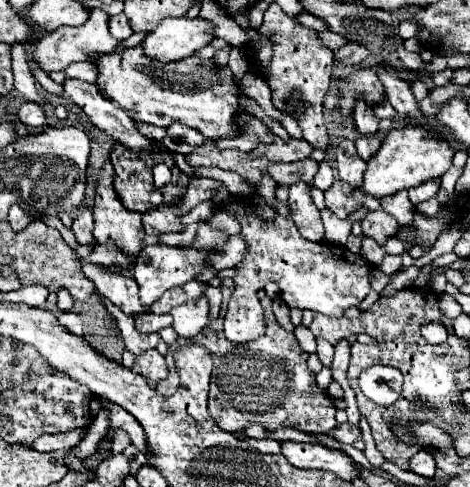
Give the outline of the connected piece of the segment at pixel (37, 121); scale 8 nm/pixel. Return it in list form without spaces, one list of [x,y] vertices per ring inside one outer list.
[[[24,102],[18,110],[18,118],[28,128],[42,128],[46,124],[46,114],[36,102]]]

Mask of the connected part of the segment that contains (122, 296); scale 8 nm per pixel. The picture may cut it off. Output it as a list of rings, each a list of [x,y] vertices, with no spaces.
[[[82,264],[82,272],[94,282],[96,290],[108,298],[112,304],[116,304],[124,314],[128,316],[138,316],[150,312],[150,308],[142,306],[140,294],[138,294],[138,284],[136,280],[126,274],[126,272],[108,272],[96,264]]]

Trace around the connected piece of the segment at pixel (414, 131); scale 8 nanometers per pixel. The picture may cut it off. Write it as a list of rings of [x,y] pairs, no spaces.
[[[406,126],[400,130],[390,130],[390,134],[382,142],[382,148],[376,152],[376,156],[368,160],[362,192],[382,200],[390,194],[396,194],[398,190],[420,186],[430,178],[442,176],[452,166],[452,156],[454,156],[454,150],[450,148],[450,144],[442,136],[426,128]]]

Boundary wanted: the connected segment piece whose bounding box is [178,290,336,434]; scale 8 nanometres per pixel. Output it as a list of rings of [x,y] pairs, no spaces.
[[[260,292],[260,300],[266,312],[266,334],[256,342],[236,346],[224,338],[222,330],[222,314],[226,312],[226,304],[220,308],[220,316],[214,324],[206,326],[192,340],[180,338],[180,346],[188,346],[190,342],[204,346],[212,352],[212,380],[208,394],[208,410],[214,422],[226,432],[240,432],[248,424],[260,424],[266,430],[278,428],[296,428],[302,432],[330,432],[336,426],[336,408],[328,394],[314,388],[314,392],[304,392],[300,388],[300,372],[310,372],[306,366],[308,354],[298,346],[292,332],[286,332],[272,314],[272,300],[266,292]]]

